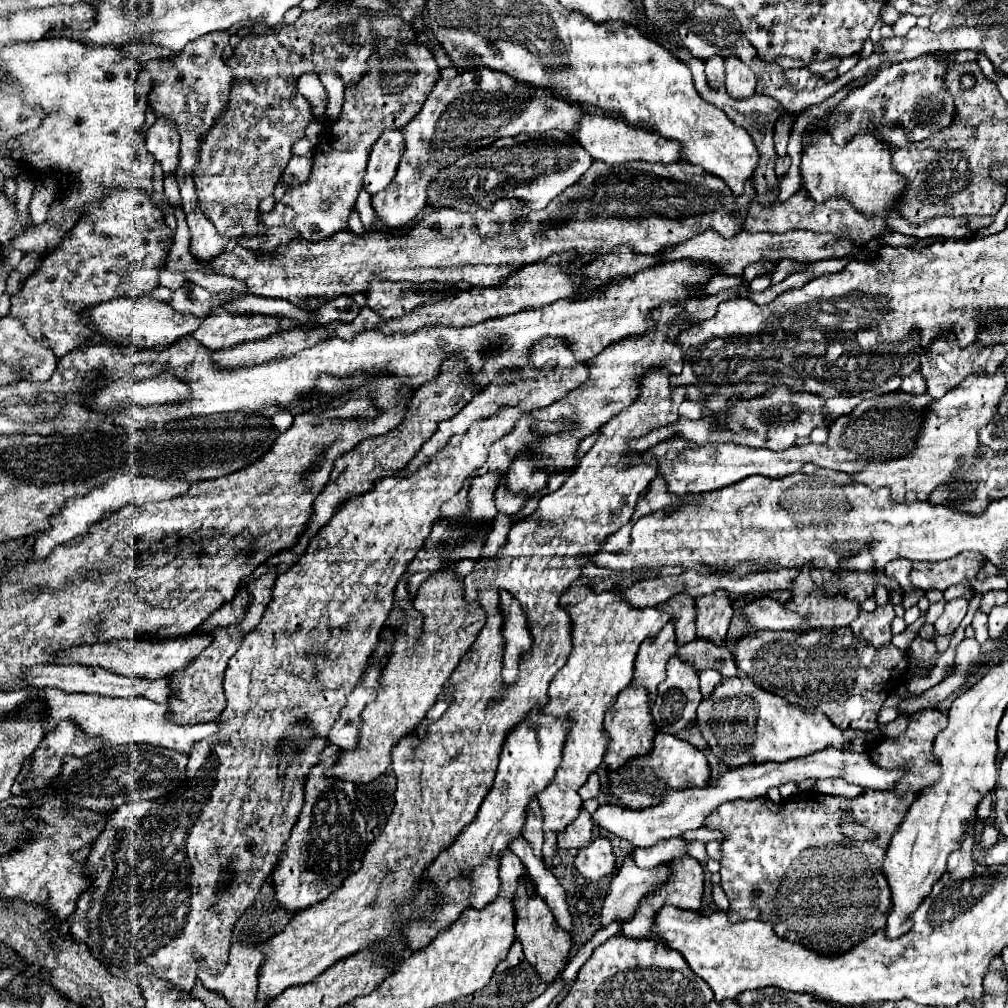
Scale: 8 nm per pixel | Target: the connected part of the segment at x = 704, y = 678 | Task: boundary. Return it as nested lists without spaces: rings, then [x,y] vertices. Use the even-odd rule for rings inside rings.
[[[702,672],[700,674],[700,692],[704,696],[704,700],[710,700],[714,688],[722,682],[722,678],[718,676],[718,672]]]

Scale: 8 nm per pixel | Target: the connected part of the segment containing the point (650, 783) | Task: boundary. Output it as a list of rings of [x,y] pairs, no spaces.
[[[656,734],[654,750],[650,756],[634,758],[626,768],[608,774],[610,794],[616,796],[626,808],[646,808],[658,804],[668,788],[704,788],[710,782],[710,766],[706,756],[686,740],[680,740],[670,734]]]

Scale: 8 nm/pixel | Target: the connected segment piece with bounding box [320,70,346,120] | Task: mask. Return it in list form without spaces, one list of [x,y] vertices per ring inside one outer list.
[[[324,70],[320,72],[320,80],[328,92],[328,108],[326,108],[326,116],[330,120],[334,120],[334,116],[338,116],[338,110],[342,106],[342,96],[344,96],[344,82],[338,76],[336,70]]]

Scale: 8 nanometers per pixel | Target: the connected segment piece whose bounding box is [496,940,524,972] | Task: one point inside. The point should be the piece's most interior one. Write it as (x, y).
(515, 955)

